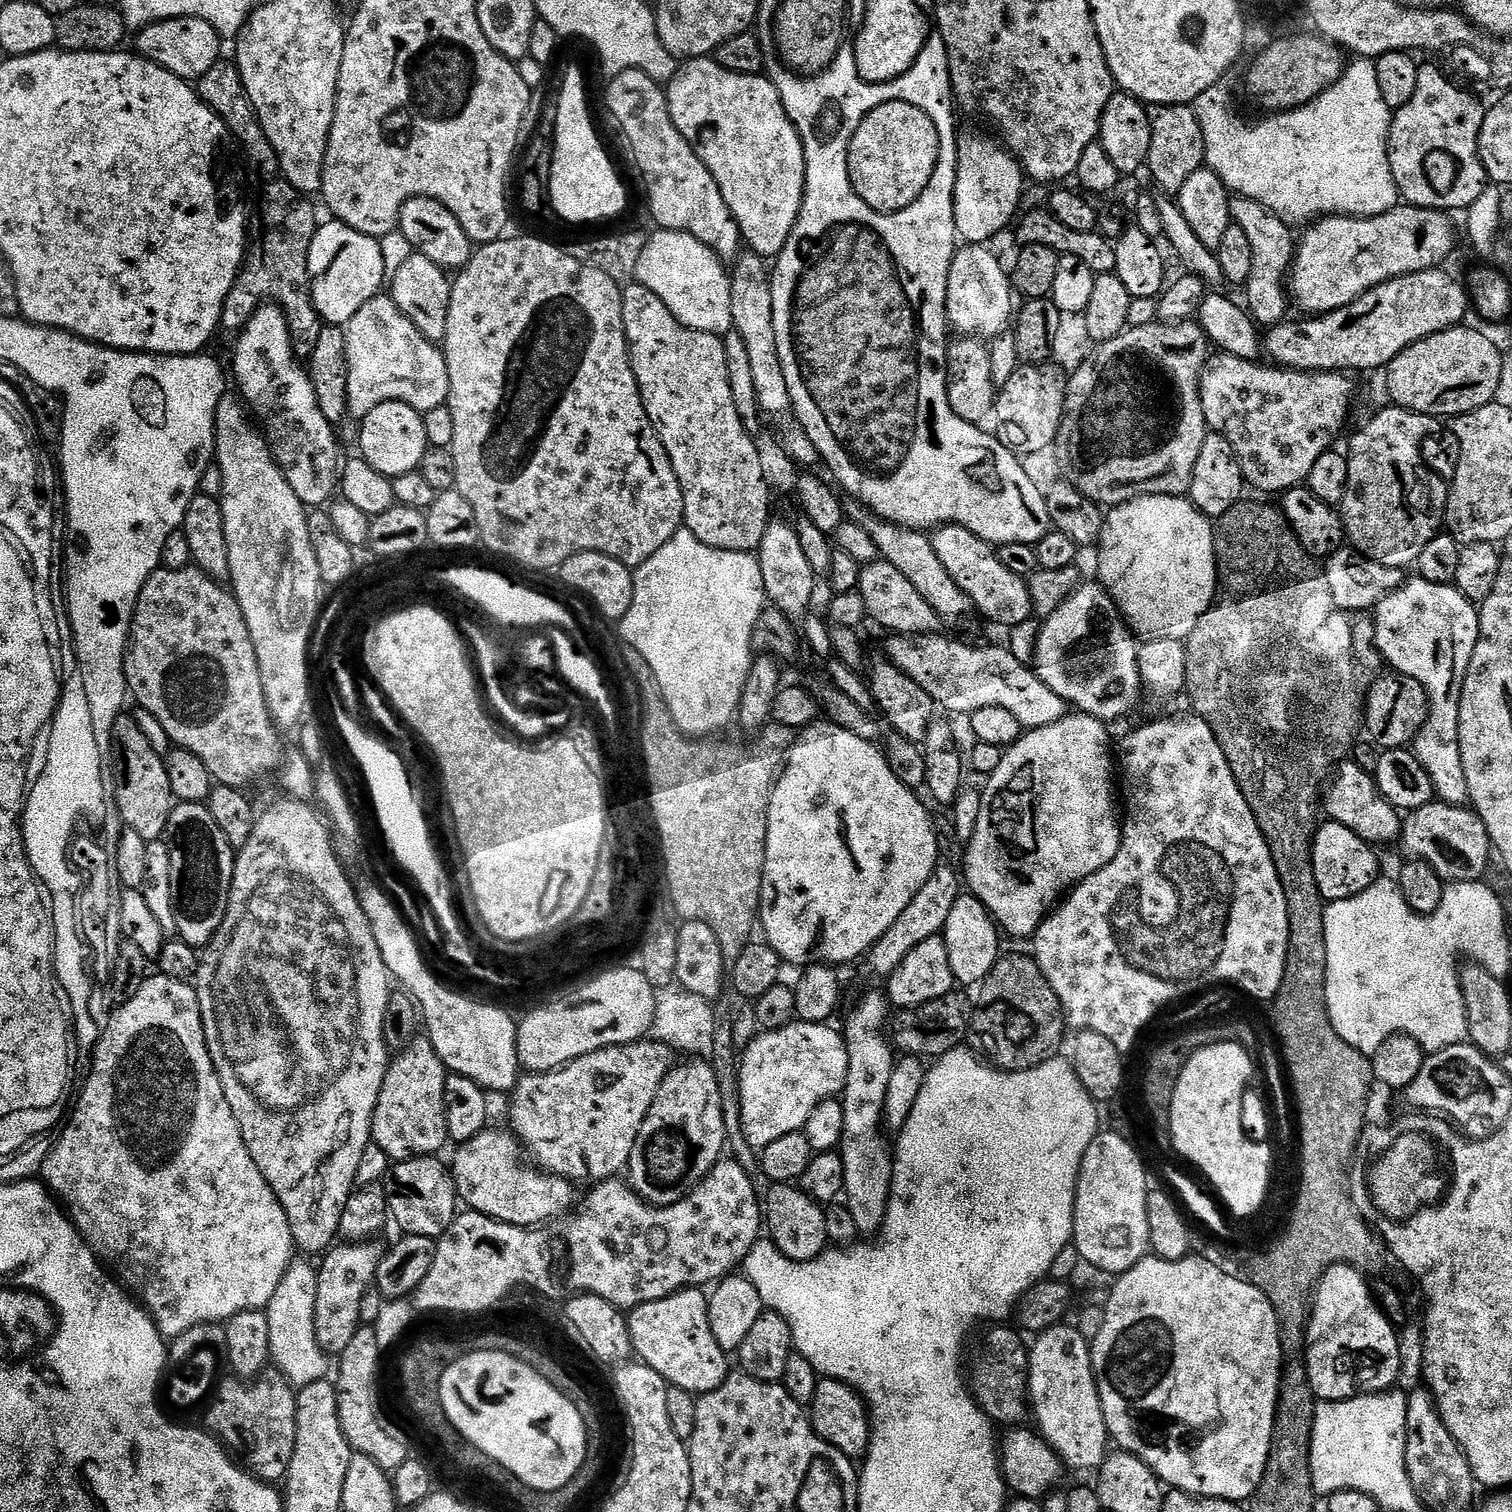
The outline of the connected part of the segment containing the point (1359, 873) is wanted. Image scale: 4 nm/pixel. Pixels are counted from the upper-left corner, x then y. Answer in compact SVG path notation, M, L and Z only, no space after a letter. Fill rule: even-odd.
M1328 820L1320 826L1315 829L1311 841L1311 861L1320 897L1332 903L1367 892L1380 876L1373 847L1340 823Z

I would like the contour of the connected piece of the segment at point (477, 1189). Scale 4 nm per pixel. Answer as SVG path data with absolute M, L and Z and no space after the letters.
M489 1128L469 1137L459 1146L450 1169L456 1195L469 1209L508 1224L538 1224L551 1221L574 1204L573 1185L567 1179L522 1166L512 1155L508 1137Z

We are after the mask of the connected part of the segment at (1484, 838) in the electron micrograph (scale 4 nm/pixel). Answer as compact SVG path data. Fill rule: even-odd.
M1431 802L1413 811L1403 821L1403 838L1415 859L1425 860L1425 865L1444 882L1483 881L1488 854L1494 850L1486 826L1471 807L1443 802Z

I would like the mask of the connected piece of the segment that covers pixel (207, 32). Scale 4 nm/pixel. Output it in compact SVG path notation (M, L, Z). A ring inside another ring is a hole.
M179 16L176 19L159 20L139 29L135 47L139 55L161 64L175 76L183 80L196 82L199 76L207 77L218 61L220 55L220 36L218 28L201 17Z

